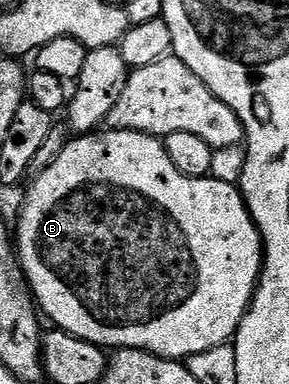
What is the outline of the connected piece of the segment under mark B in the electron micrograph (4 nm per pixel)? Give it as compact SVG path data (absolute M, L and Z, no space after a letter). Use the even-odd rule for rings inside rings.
M96 130L68 139L53 166L38 173L34 179L23 200L23 209L19 212L17 255L36 305L46 319L48 316L55 323L52 325L58 331L73 334L104 350L140 348L142 352L151 352L155 356L180 362L186 361L193 354L213 350L213 346L226 344L234 337L247 313L247 307L255 297L259 274L263 270L263 239L259 236L247 203L243 201L242 191L236 185L206 176L189 178L181 174L181 170L173 166L160 137L129 130Z

